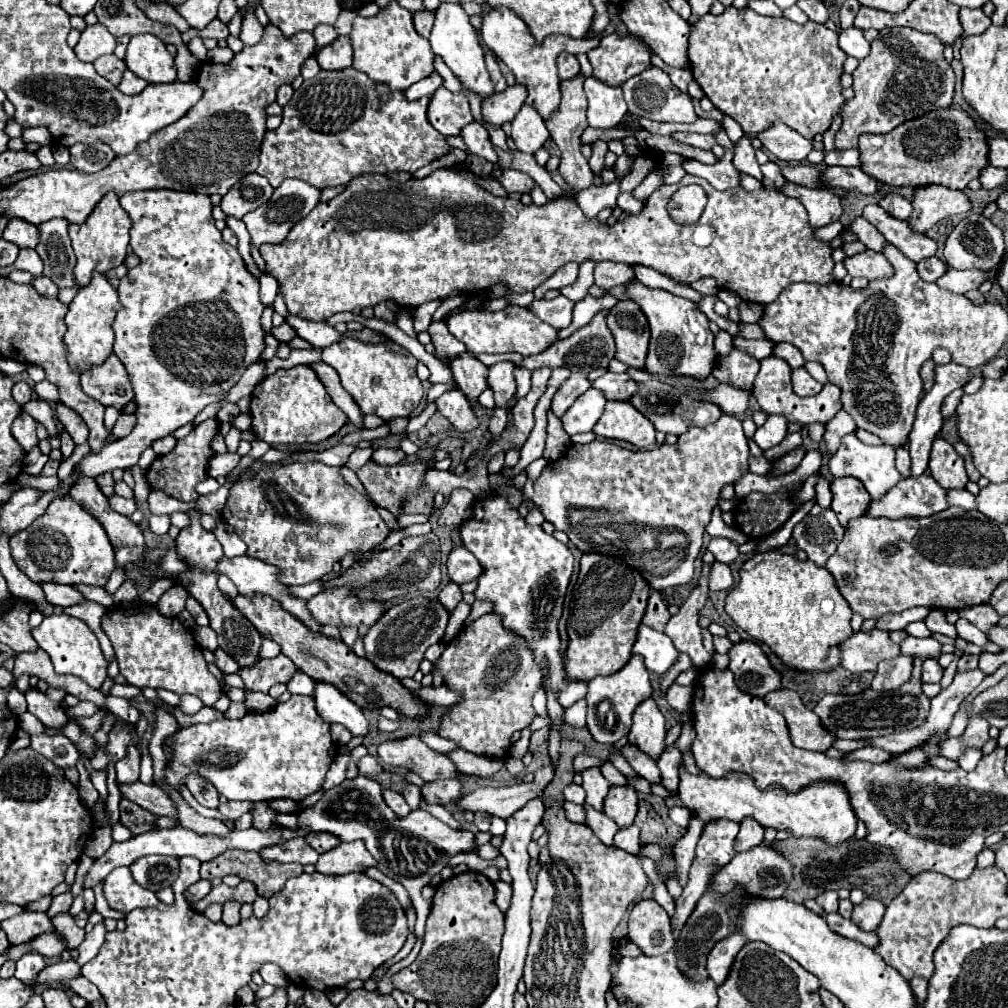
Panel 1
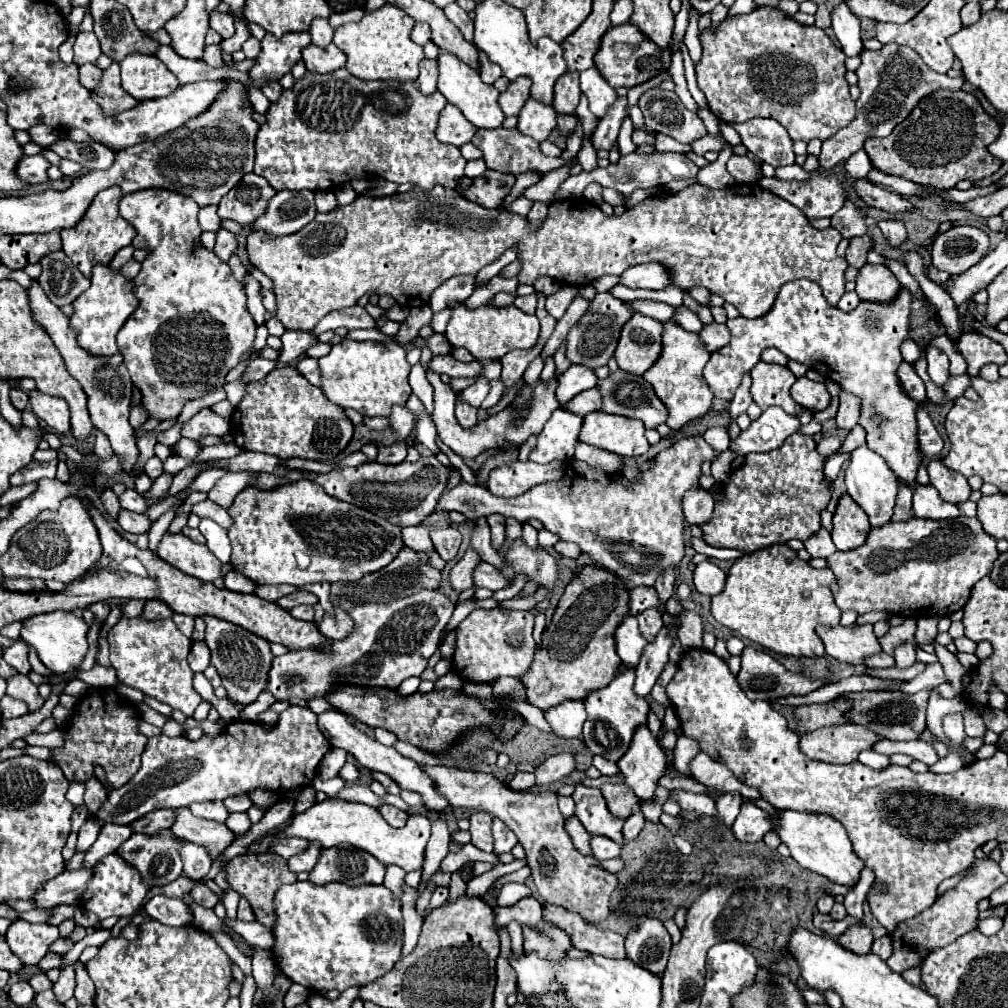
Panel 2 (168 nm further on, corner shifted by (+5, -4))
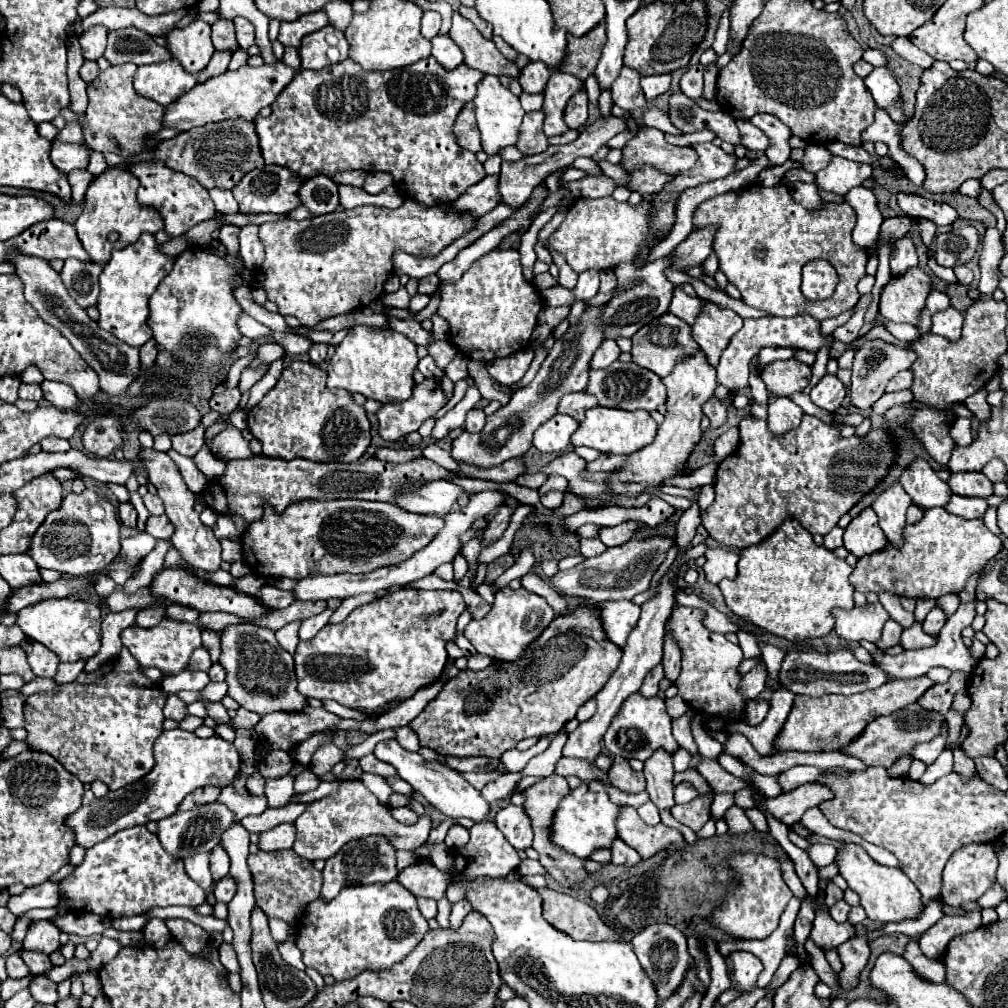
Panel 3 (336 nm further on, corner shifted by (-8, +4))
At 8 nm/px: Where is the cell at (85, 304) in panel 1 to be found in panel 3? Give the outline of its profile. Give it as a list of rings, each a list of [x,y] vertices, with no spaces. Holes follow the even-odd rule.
[[[143,234],[135,244],[123,250],[115,250],[99,276],[101,282],[101,294],[97,300],[99,328],[109,330],[113,336],[117,336],[129,346],[135,348],[143,346],[151,338],[151,330],[147,326],[149,296],[155,292],[159,282],[171,272],[171,268],[173,268],[173,256],[157,252],[157,242],[151,234]]]

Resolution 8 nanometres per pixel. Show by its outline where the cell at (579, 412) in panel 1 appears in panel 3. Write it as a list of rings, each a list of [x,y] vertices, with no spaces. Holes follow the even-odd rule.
[[[555,414],[547,424],[543,424],[533,438],[533,446],[541,452],[563,454],[571,448],[571,436],[579,428],[579,422],[567,414]]]

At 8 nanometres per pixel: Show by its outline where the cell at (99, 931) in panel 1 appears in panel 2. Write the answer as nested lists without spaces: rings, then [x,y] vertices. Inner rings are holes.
[[[72,964],[72,966],[66,966],[64,970],[60,970],[60,978],[52,988],[58,1004],[64,1004],[68,998],[74,996],[74,986],[76,986],[76,982],[74,982],[74,964]]]

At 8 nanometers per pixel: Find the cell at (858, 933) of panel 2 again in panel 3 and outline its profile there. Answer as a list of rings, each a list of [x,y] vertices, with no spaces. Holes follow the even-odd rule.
[[[853,936],[847,942],[843,942],[841,946],[837,946],[837,952],[839,952],[839,956],[843,960],[843,966],[845,966],[839,974],[841,986],[843,988],[853,988],[857,984],[859,972],[865,968],[867,960],[871,956],[869,942],[867,942],[867,938]]]

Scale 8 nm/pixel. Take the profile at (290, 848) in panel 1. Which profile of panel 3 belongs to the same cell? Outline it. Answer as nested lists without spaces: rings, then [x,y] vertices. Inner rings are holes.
[[[345,780],[337,794],[325,796],[323,800],[313,802],[299,818],[294,822],[297,832],[295,852],[307,860],[327,860],[337,854],[337,850],[347,844],[351,838],[365,838],[371,834],[383,834],[389,838],[389,842],[399,850],[417,850],[423,840],[429,838],[431,832],[431,818],[421,816],[417,824],[413,826],[401,826],[387,808],[381,806],[377,798],[363,786],[361,780]]]

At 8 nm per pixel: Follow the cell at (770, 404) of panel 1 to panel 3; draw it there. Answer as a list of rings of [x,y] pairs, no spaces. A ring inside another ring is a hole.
[[[775,360],[763,372],[767,390],[775,396],[793,396],[803,392],[811,380],[811,368],[799,360]]]

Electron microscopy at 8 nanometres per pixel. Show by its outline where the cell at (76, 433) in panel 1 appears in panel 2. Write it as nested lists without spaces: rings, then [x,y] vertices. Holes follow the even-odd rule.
[[[32,390],[30,394],[30,404],[32,404],[32,412],[40,418],[40,422],[54,430],[54,432],[68,432],[70,430],[70,414],[68,414],[68,404],[62,398],[44,394],[40,390]]]

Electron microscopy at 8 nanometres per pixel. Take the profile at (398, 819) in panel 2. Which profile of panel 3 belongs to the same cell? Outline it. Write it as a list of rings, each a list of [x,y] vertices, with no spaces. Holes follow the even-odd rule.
[[[407,806],[391,808],[391,816],[393,816],[397,822],[401,822],[401,824],[415,824],[415,822],[419,820],[419,816],[417,816],[411,808],[407,808]]]

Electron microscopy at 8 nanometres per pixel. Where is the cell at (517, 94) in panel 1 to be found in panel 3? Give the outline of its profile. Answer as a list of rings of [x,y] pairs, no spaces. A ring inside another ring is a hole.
[[[529,62],[519,74],[519,84],[527,94],[541,94],[545,90],[549,76],[551,72],[545,62]]]

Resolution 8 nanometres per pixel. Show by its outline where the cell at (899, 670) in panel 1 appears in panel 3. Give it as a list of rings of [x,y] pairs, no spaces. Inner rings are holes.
[[[935,606],[935,608],[927,614],[927,618],[923,620],[923,632],[925,632],[925,634],[939,634],[939,630],[943,628],[945,622],[947,622],[945,614],[941,612],[939,606]]]

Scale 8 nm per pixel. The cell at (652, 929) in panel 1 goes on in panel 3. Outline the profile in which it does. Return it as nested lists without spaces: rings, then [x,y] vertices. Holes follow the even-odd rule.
[[[651,924],[633,936],[631,946],[633,946],[641,966],[645,968],[645,972],[653,978],[653,982],[657,986],[659,1000],[671,996],[673,990],[681,984],[683,974],[691,962],[683,932],[679,932],[679,928],[671,928],[671,924]]]

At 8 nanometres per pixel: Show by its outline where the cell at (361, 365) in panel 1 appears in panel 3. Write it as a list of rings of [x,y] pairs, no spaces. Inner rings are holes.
[[[355,326],[345,340],[337,346],[337,352],[327,364],[327,386],[343,388],[347,392],[359,392],[365,398],[379,400],[381,404],[393,404],[407,400],[413,392],[413,372],[417,368],[417,346],[403,334],[391,328]]]

